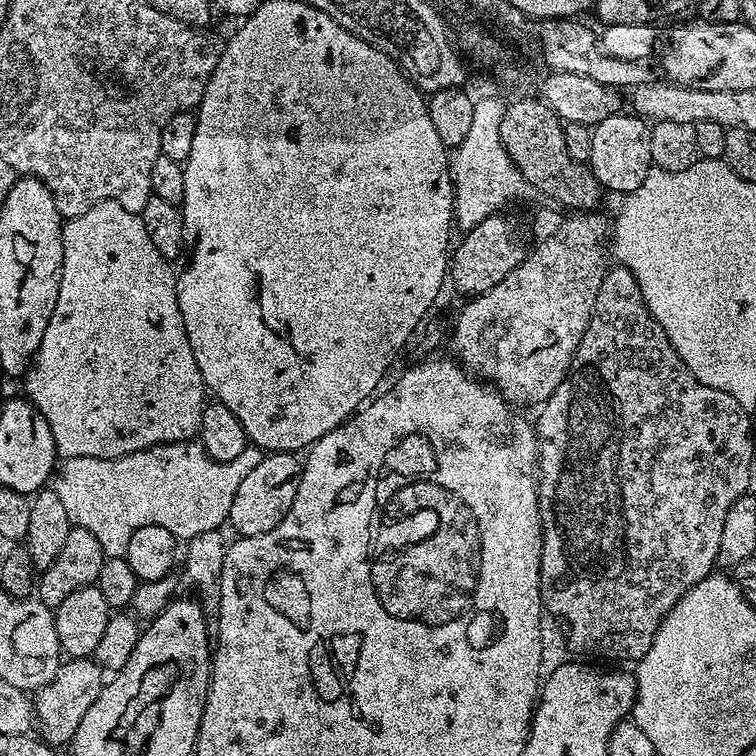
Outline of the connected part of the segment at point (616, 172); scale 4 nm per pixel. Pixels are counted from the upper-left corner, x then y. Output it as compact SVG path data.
M635 114L611 116L606 118L606 122L595 124L587 165L592 169L594 178L598 178L601 188L609 193L627 194L646 182L646 174L654 167L650 154L651 133L651 127Z

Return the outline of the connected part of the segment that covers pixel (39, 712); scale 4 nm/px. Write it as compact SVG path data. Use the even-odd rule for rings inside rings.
M68 658L61 663L60 668L46 682L46 686L37 688L34 693L34 707L36 709L36 724L39 735L44 743L53 746L71 745L74 730L78 730L78 722L90 706L94 706L94 698L104 689L106 683L105 673L99 664L92 658Z

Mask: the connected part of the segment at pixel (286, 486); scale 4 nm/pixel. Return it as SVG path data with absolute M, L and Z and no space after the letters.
M270 452L261 455L258 466L242 478L242 486L238 486L238 494L234 494L234 502L230 502L230 514L227 523L232 524L237 537L266 534L286 518L290 506L294 506L294 494L298 494L298 486L302 482L304 465L301 457L295 452Z

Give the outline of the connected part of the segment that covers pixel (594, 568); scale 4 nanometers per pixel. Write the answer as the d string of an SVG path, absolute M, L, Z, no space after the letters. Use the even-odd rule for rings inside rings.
M612 266L605 271L604 281L598 290L598 298L596 305L592 311L590 322L586 326L586 334L582 334L582 342L578 346L578 350L574 354L572 364L568 367L568 373L562 378L562 382L558 382L558 386L554 390L554 394L550 394L550 398L543 401L542 407L539 409L540 417L535 417L534 427L536 429L536 466L538 469L538 479L536 489L538 490L538 506L540 507L540 525L544 533L542 534L542 558L540 559L540 603L543 611L548 612L556 620L564 623L564 636L568 639L568 644L576 652L581 652L581 657L596 658L592 656L601 656L601 661L616 662L612 660L632 660L631 662L639 662L645 654L650 650L650 646L654 642L656 632L660 629L668 611L676 605L689 590L695 586L700 580L705 580L708 576L713 575L716 555L719 550L721 541L723 522L726 520L727 511L741 496L749 491L748 483L752 480L752 426L748 422L749 413L734 398L730 398L730 394L726 394L722 390L714 390L710 386L706 386L702 382L698 382L694 378L694 374L690 374L690 370L686 366L686 362L682 362L682 358L678 358L678 354L674 350L674 346L670 346L670 338L666 338L666 330L662 330L662 326L650 314L650 310L646 306L646 302L642 298L642 290L638 286L638 282L634 278L634 274L630 274L628 268Z

